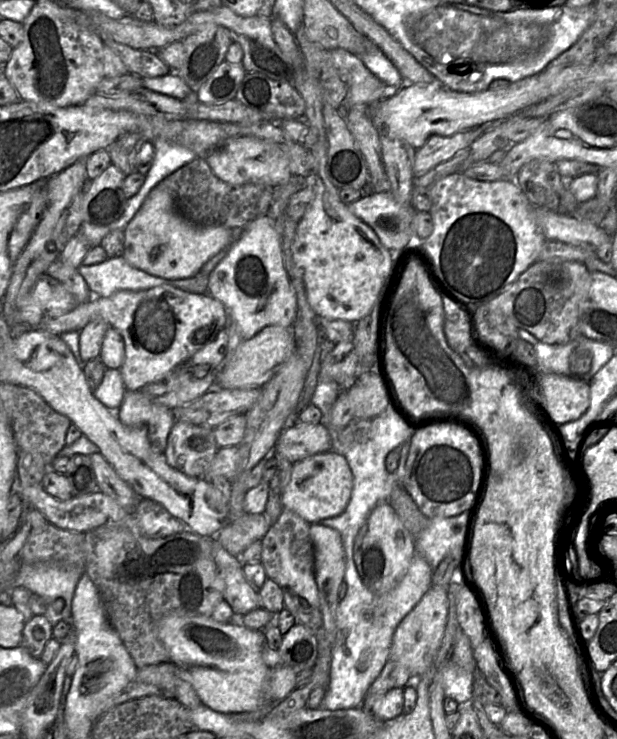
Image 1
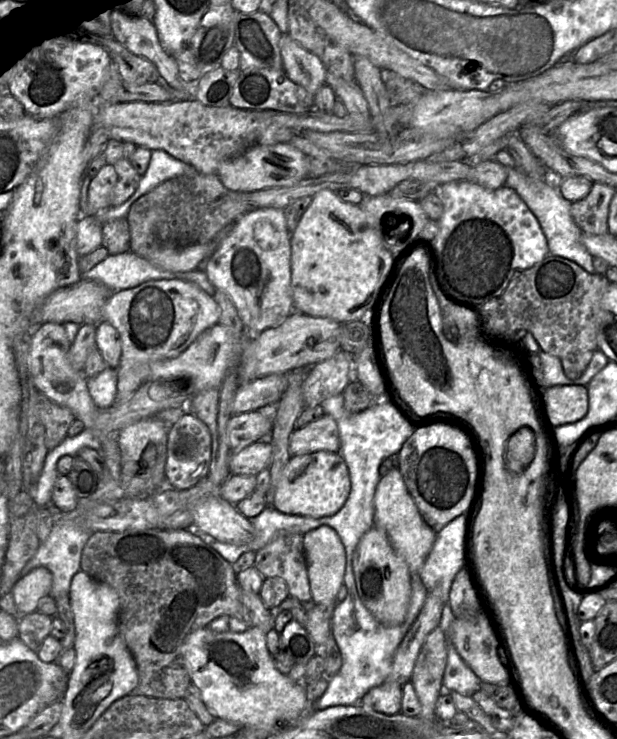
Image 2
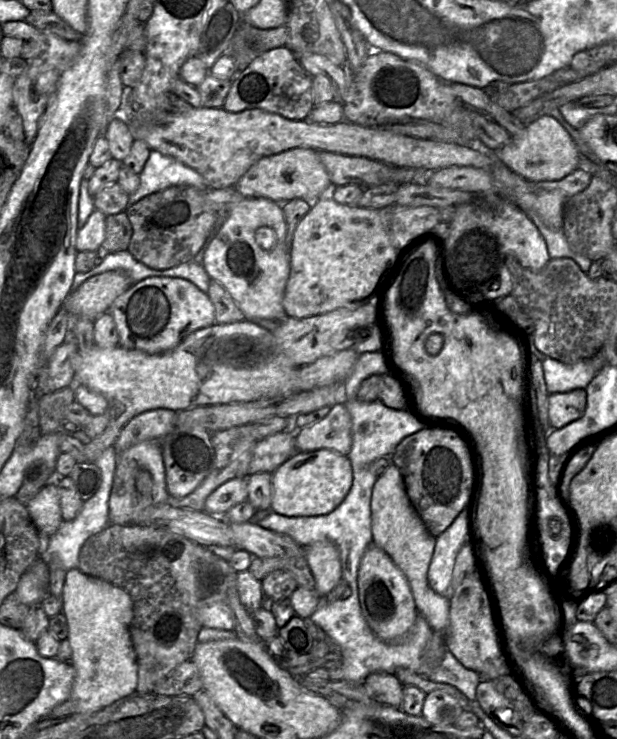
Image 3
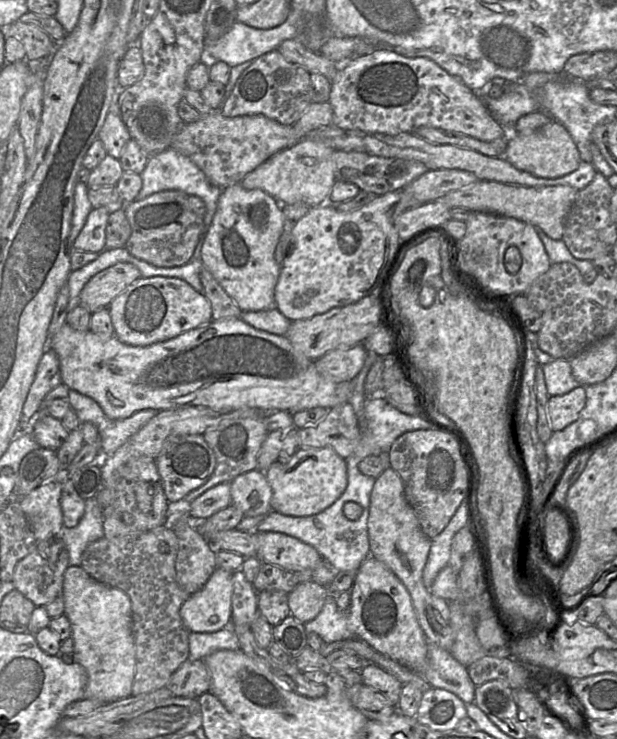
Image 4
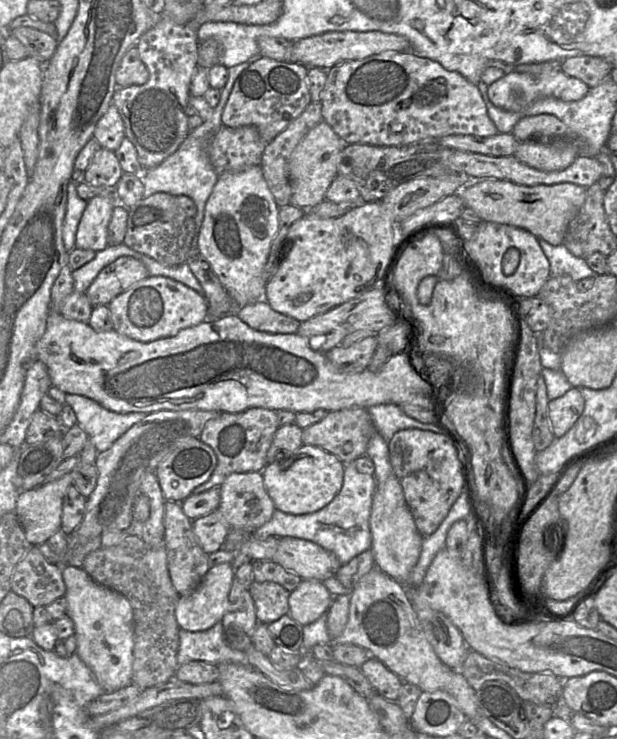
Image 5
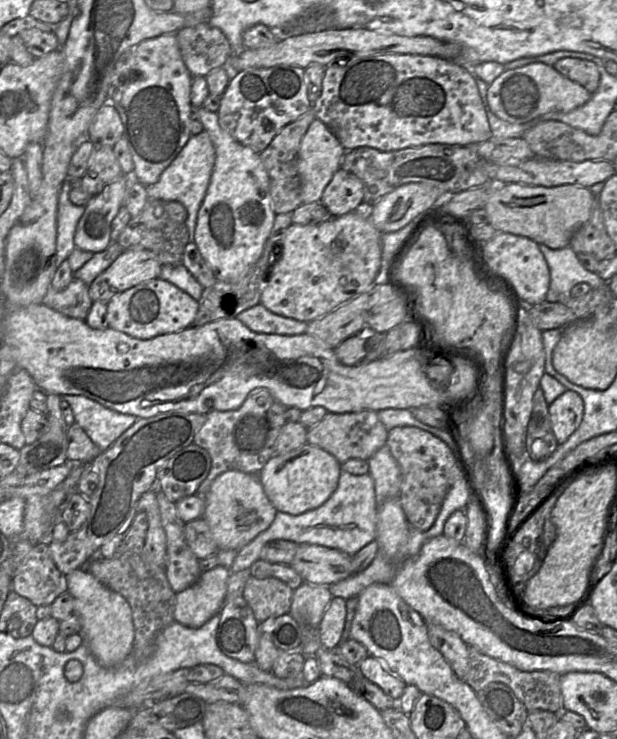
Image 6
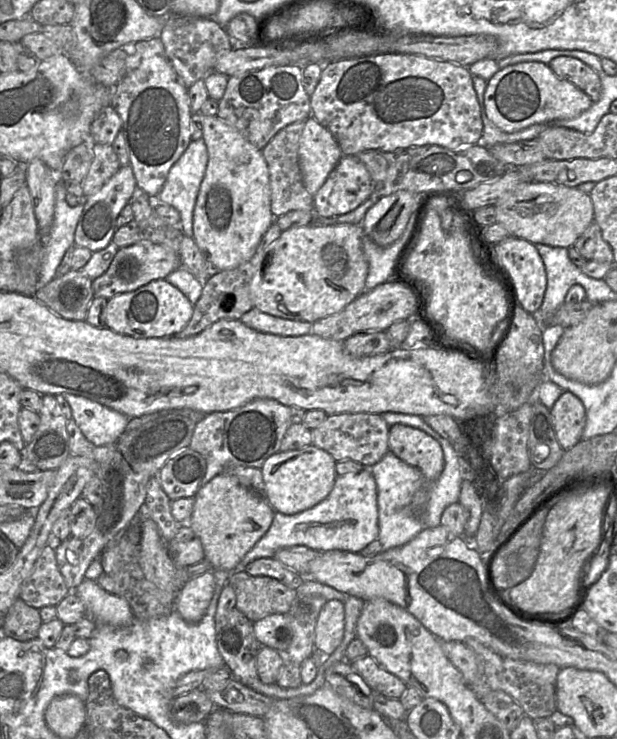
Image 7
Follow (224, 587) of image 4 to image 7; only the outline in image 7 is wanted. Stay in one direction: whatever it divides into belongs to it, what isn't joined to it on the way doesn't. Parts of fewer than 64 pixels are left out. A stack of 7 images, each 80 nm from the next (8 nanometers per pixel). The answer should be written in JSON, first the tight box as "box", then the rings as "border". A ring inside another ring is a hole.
{"box":[176,571,215,623],"border":[[[214,571],[188,580],[176,598],[176,612],[188,623],[198,623],[205,615],[215,589]]]}

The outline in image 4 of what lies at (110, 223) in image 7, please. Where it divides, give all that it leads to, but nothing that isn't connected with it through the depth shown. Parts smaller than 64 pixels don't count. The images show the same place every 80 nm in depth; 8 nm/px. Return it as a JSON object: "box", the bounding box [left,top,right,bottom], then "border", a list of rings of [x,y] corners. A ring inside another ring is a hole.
{"box":[73,208,110,253],"border":[[[92,208],[85,225],[73,243],[73,248],[101,253],[106,249],[106,227],[110,212],[104,208]]]}

